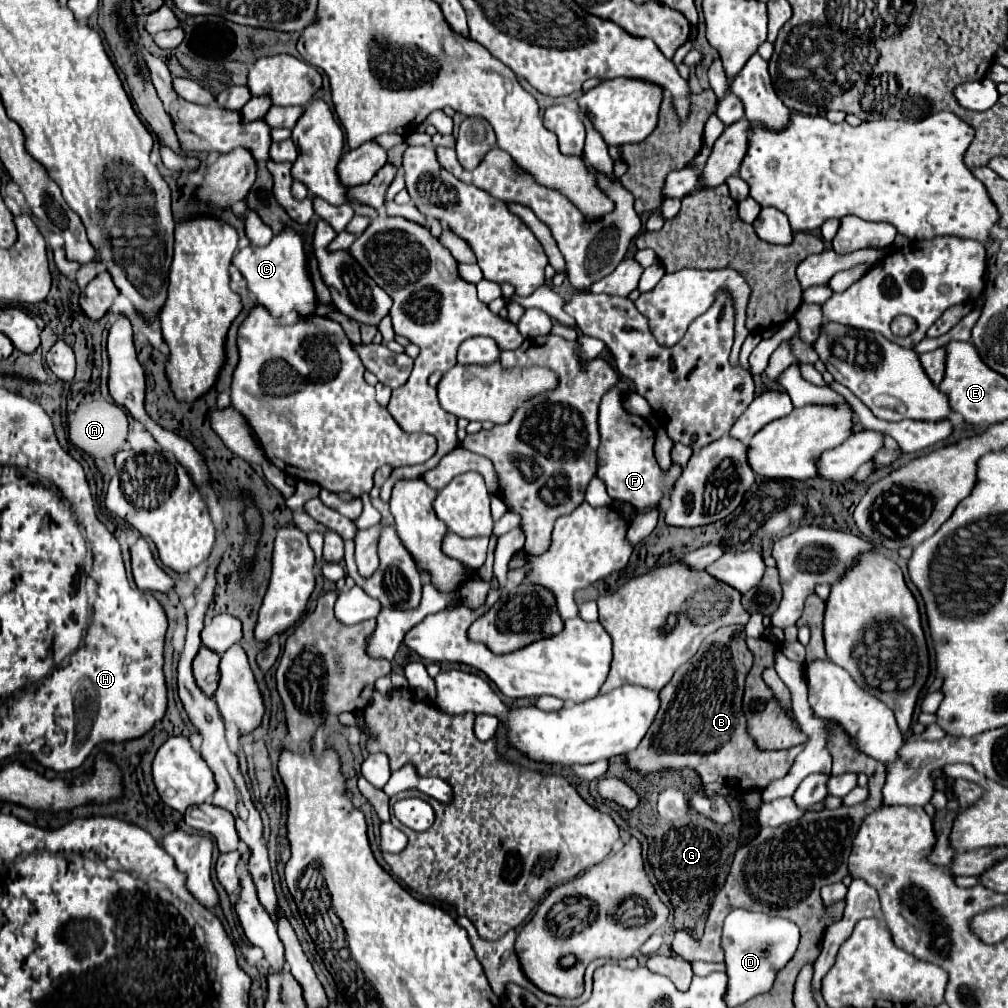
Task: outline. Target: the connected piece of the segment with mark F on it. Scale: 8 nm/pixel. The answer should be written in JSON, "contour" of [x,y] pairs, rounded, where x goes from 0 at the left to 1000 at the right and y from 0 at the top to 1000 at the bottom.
{"contour":[[[614,381],[612,385],[604,387],[598,393],[596,403],[594,403],[596,440],[592,446],[592,472],[600,478],[602,490],[608,496],[624,498],[632,506],[644,506],[644,504],[650,504],[652,498],[666,488],[668,478],[676,470],[676,464],[668,460],[662,470],[654,464],[648,452],[650,427],[640,415],[620,409],[616,401],[618,391],[620,391],[620,381]]]}

